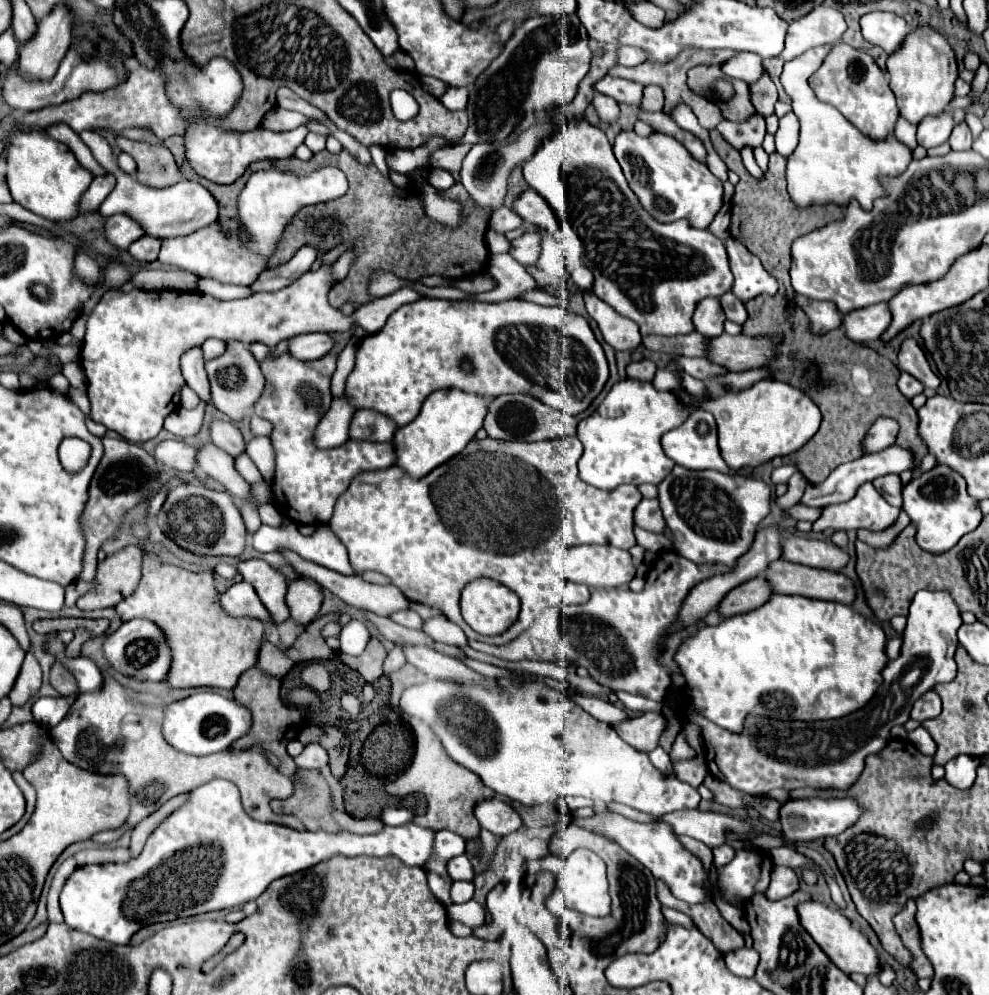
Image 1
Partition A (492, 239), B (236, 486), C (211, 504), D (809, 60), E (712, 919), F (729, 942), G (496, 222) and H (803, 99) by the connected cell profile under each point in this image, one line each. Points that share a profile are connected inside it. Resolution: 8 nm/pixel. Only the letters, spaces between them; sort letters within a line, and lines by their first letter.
A
B
C
D H
E F
G

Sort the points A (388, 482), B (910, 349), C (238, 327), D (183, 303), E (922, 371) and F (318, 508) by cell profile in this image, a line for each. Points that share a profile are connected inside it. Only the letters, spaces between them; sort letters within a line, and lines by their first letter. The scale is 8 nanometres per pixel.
A
B E
C D
F

